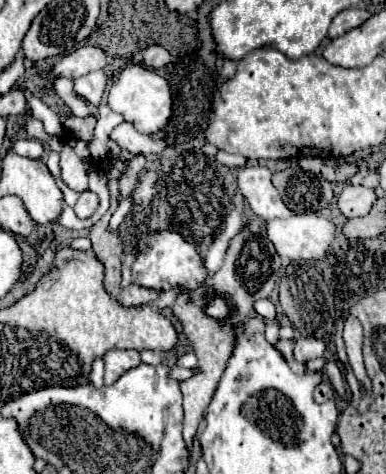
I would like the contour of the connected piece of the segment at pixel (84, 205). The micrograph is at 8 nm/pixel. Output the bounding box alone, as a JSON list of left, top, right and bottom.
[73,191,99,219]

